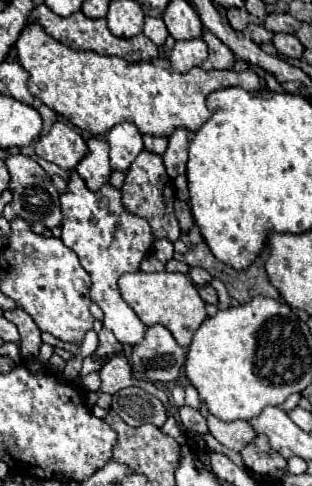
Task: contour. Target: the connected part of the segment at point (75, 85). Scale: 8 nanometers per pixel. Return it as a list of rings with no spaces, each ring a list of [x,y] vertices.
[[[38,22],[24,26],[24,30],[20,32],[20,38],[16,40],[16,54],[18,54],[18,62],[30,74],[30,80],[28,80],[30,92],[40,102],[44,102],[50,110],[62,114],[64,118],[70,118],[74,126],[94,136],[108,134],[120,122],[132,122],[138,126],[142,134],[152,134],[152,136],[170,136],[176,128],[186,128],[190,132],[196,132],[208,120],[206,96],[210,92],[216,92],[228,86],[240,86],[244,90],[258,90],[264,86],[262,78],[258,78],[254,72],[248,72],[248,70],[246,72],[234,72],[234,70],[206,72],[204,68],[192,68],[190,72],[180,74],[170,66],[168,60],[162,60],[162,58],[155,58],[152,61],[126,62],[124,58],[118,58],[118,56],[102,56],[90,50],[74,50],[54,40],[50,34],[46,34]]]

